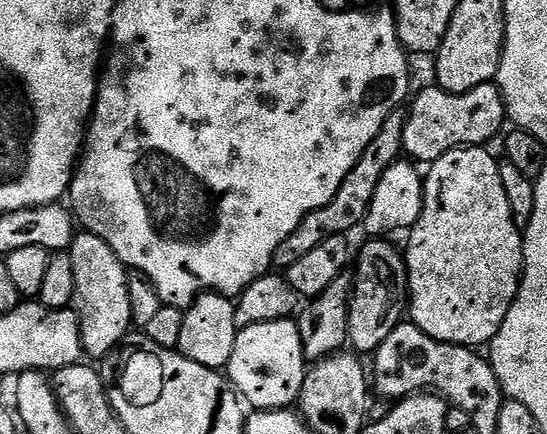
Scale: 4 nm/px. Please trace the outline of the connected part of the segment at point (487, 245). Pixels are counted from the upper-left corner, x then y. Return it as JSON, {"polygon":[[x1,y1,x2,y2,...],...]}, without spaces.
{"polygon":[[460,147,451,149,441,159,430,162,423,182,423,210,417,223,410,226,411,238,405,248,407,263,407,292,409,294,409,317,415,326,425,335,450,345,465,345,468,347,483,347,497,335,501,323,505,323,505,315,509,315,509,307,514,303,519,290,519,280,523,278,523,234,513,223,513,211,509,211,509,198,505,195,505,187,501,187,500,162,487,147]]}

